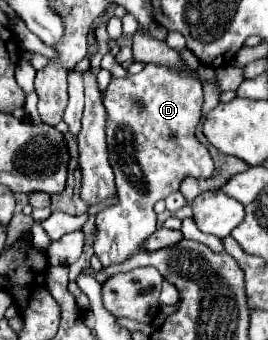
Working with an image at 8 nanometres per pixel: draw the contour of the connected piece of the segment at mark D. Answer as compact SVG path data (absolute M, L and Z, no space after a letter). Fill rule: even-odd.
M146 64L140 74L128 76L126 80L116 78L116 82L108 84L104 92L108 112L106 140L118 198L114 206L104 208L104 212L96 216L92 244L104 268L144 252L144 242L156 230L154 204L176 192L184 176L208 178L212 174L214 162L208 148L200 144L194 134L202 118L202 104L204 94L200 80L184 70L162 64ZM136 100L142 100L146 108L136 108Z

